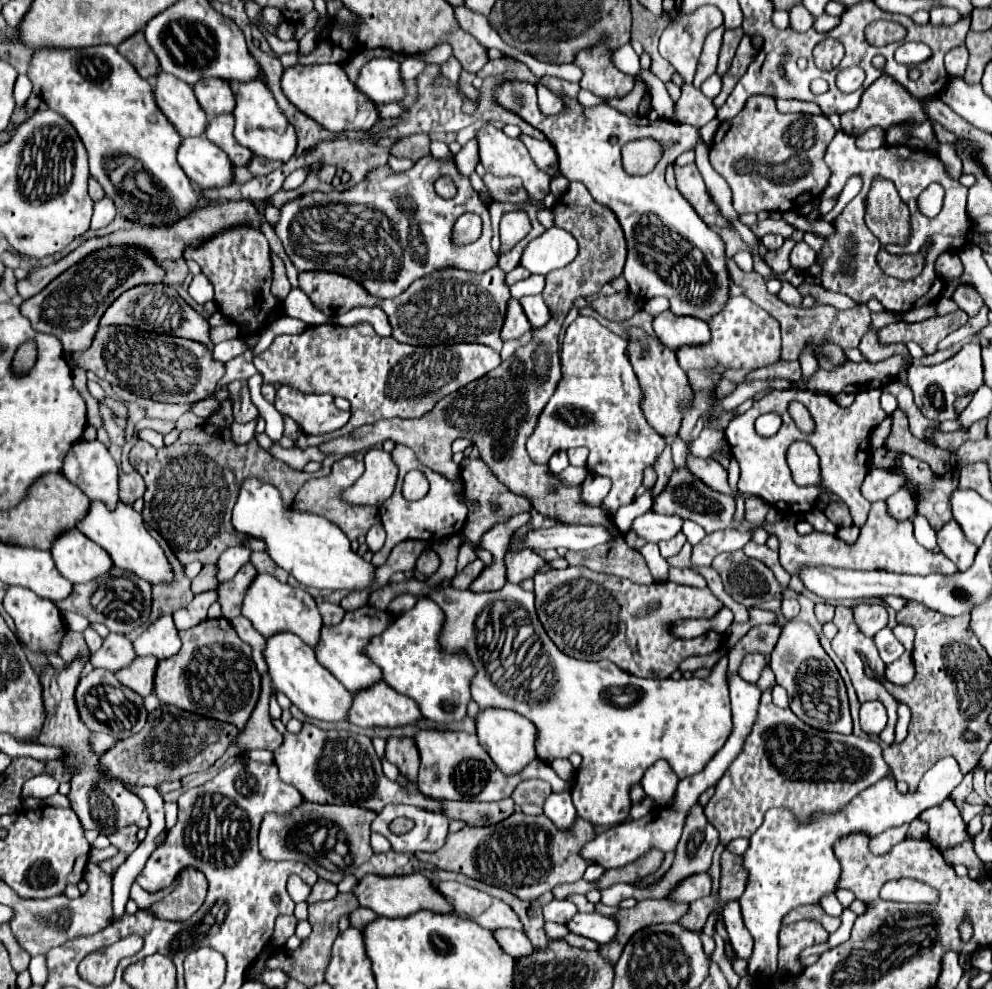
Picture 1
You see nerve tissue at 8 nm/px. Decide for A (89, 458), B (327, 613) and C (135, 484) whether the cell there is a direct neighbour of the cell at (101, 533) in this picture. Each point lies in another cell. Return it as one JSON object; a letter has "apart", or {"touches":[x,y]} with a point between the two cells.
{"A":{"touches":[104,502]},"B":"apart","C":{"touches":[125,502]}}

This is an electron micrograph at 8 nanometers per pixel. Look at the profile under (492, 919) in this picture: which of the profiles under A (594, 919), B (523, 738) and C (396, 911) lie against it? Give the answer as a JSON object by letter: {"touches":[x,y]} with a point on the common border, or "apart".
{"A":"apart","B":"apart","C":{"touches":[443,895]}}

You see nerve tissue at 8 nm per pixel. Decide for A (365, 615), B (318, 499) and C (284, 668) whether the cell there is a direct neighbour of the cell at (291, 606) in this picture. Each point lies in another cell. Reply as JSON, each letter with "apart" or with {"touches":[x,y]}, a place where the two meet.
{"A":{"touches":[319,637]},"B":"apart","C":{"touches":[295,635]}}

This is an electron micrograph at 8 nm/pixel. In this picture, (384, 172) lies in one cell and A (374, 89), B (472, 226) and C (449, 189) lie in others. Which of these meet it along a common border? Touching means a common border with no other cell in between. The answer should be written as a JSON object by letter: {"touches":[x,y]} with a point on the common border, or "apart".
{"A":"apart","B":{"touches":[457,220]},"C":{"touches":[453,183]}}

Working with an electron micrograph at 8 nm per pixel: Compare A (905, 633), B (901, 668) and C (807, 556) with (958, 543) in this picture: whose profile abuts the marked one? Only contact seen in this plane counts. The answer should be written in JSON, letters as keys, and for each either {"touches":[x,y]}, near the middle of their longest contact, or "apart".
{"A":"apart","B":"apart","C":{"touches":[950,560]}}

